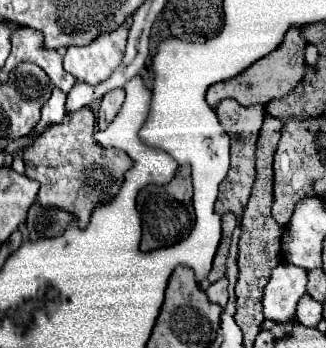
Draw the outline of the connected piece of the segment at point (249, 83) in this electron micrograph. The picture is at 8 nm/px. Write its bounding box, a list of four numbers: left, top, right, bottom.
[206,27,308,107]

